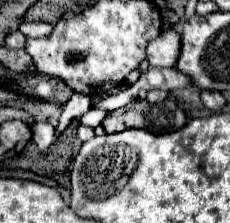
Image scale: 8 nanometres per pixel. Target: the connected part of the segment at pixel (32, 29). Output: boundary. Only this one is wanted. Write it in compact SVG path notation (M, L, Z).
M23 22L21 26L19 26L19 30L27 36L27 38L39 38L39 36L47 36L47 34L51 34L51 30L53 30L53 26L51 24L33 24L33 22Z

